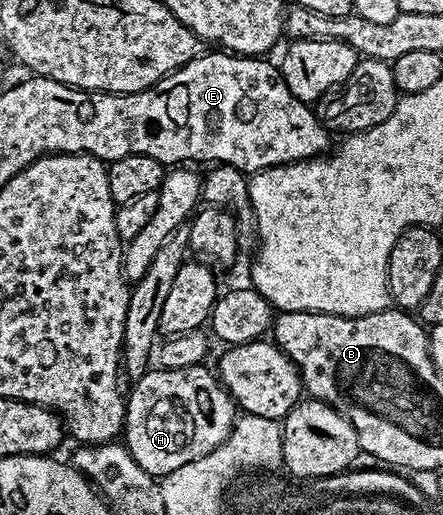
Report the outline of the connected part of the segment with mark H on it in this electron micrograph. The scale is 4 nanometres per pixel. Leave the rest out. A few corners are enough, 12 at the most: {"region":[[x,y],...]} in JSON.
{"region":[[205,363],[151,367],[124,443],[155,478],[230,436],[236,405]]}

